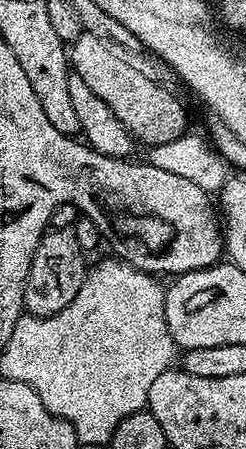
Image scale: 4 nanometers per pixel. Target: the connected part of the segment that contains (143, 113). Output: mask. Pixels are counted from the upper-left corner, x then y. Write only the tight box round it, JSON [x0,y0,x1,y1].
[67,32,186,147]

